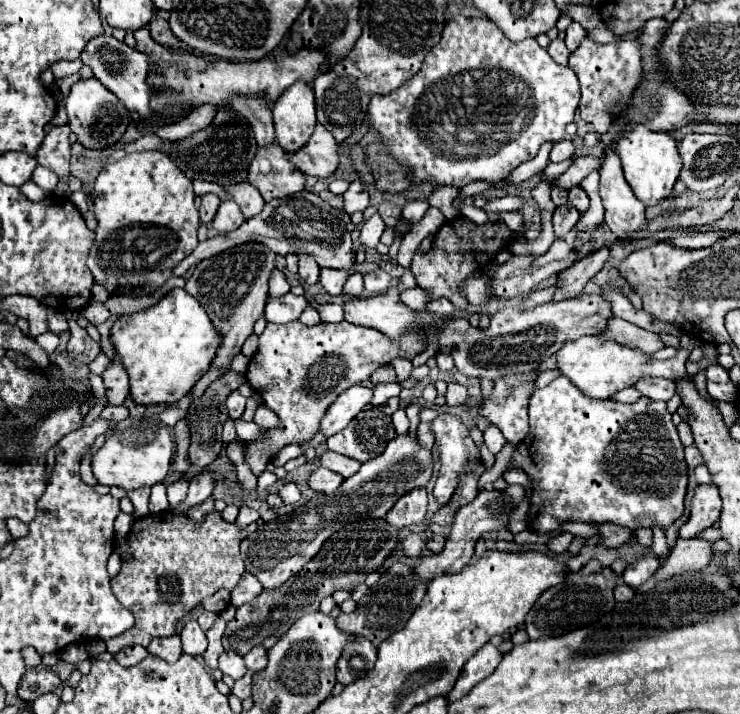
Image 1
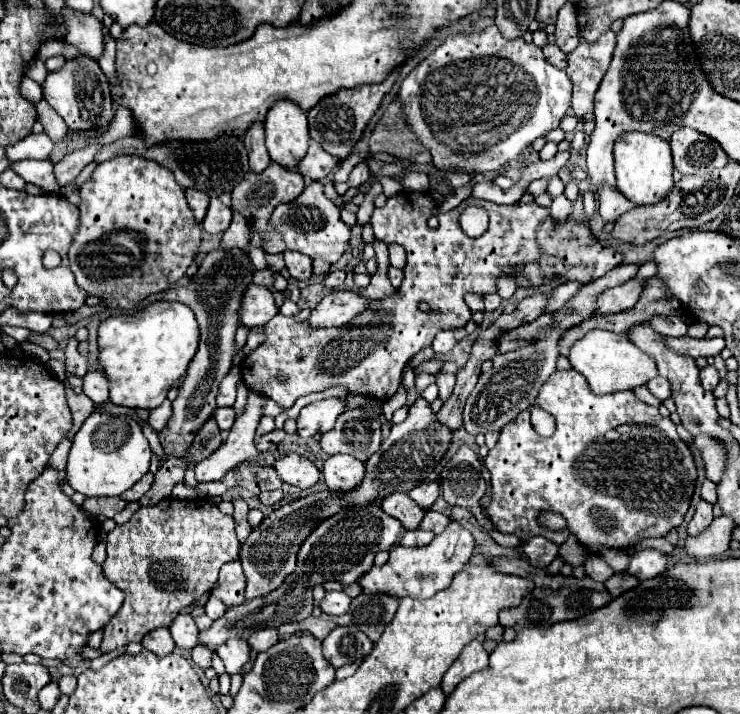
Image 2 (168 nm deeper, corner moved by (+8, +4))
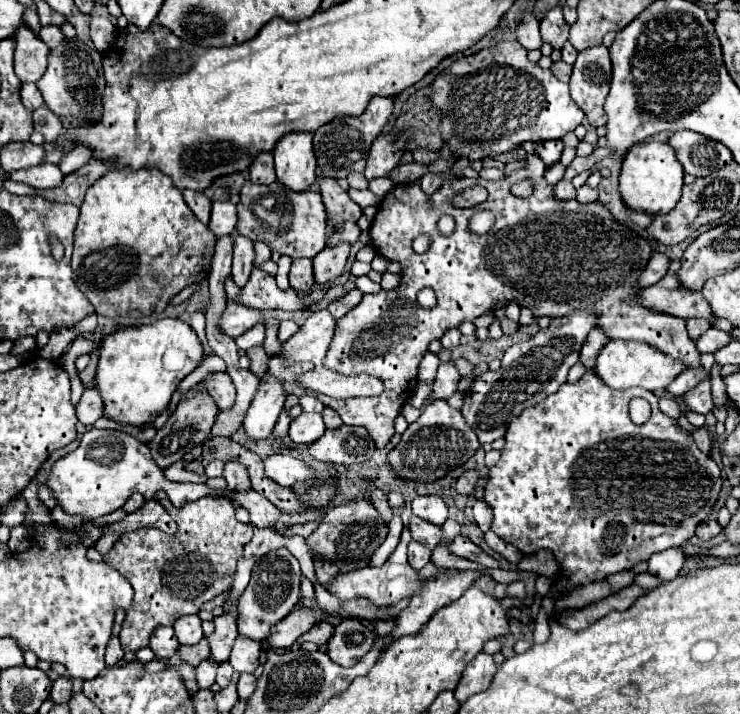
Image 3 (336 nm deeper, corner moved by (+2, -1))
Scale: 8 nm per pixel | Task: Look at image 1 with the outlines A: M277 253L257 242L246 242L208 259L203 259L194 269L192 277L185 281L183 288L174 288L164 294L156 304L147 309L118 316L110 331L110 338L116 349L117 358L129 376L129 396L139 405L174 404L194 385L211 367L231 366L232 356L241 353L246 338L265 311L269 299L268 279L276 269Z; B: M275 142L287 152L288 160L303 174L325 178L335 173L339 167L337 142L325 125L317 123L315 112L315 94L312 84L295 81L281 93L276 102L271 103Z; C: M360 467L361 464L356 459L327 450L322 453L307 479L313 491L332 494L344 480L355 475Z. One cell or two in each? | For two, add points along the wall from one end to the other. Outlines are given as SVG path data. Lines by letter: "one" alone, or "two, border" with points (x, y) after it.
A: two, border (183, 287), (204, 309), (208, 319), (220, 336), (220, 343), (212, 358), (211, 366)
B: two, border (317, 123), (307, 140), (295, 151), (287, 153)
C: two, border (317, 465), (338, 472), (345, 479)

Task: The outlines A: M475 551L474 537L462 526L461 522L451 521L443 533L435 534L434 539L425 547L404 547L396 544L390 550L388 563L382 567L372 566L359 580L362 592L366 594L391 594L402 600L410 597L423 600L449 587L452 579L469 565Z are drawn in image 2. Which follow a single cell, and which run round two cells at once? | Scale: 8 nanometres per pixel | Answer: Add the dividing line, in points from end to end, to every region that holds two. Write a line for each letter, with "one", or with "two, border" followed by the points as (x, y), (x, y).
A: one

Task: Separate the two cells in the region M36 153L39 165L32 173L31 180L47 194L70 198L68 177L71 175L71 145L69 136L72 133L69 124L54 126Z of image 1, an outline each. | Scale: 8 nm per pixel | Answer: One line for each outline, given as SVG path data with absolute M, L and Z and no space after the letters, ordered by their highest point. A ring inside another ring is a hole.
M69 124L54 126L47 135L44 142L36 153L39 165L56 173L59 184L54 188L53 194L70 198L68 193L68 177L71 175L71 145L69 136L72 133Z
M37 165L36 169L32 173L32 182L36 183L40 189L46 191L47 194L51 194L59 184L56 173L53 173L50 169L43 167L43 165Z

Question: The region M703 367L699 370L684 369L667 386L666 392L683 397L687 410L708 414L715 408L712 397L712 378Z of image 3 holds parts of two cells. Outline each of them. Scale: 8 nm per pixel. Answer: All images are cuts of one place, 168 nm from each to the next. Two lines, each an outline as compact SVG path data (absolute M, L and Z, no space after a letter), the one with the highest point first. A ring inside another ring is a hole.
M703 367L699 370L684 369L684 371L676 376L670 385L667 386L666 392L670 392L670 394L675 397L683 397L686 392L695 388L695 386L698 385L703 378L707 378L709 374L710 373Z
M708 375L695 388L692 388L692 390L684 394L683 401L685 401L688 411L690 410L705 415L715 408L714 402L712 402L713 397L710 384L712 384L712 378Z

